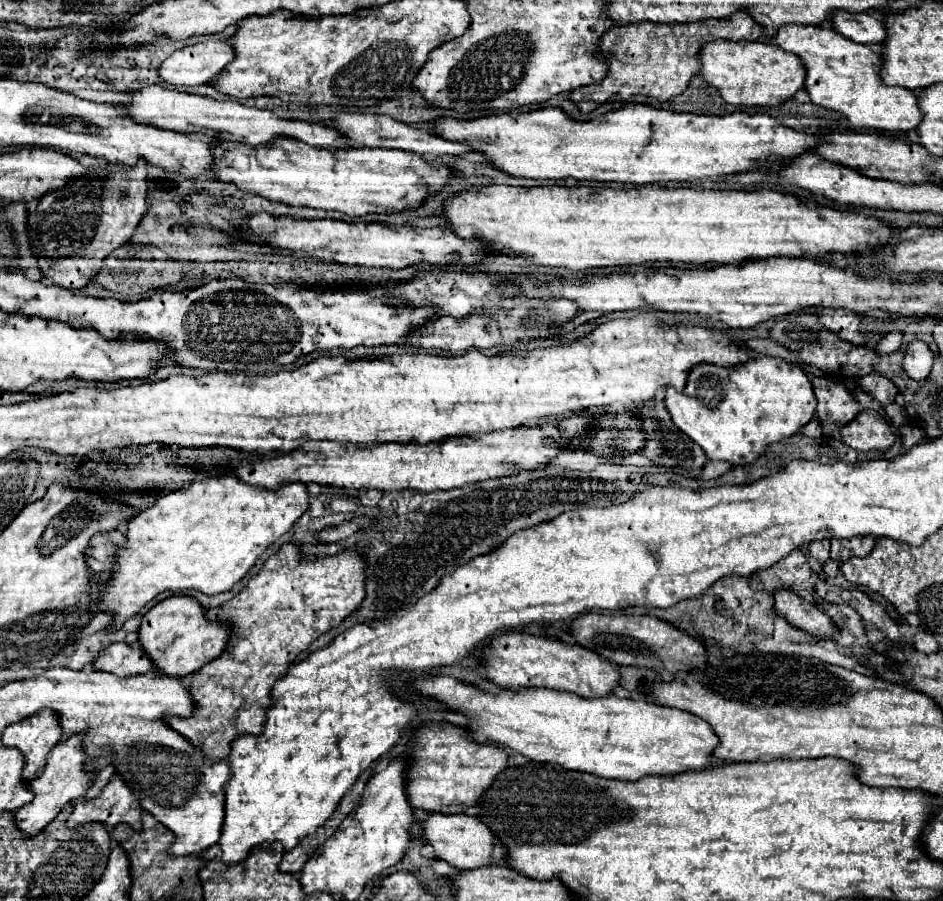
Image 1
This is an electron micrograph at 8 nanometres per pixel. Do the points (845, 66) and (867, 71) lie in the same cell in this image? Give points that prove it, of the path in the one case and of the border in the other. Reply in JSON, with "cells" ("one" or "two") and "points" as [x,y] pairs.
{"cells":"one","points":[[856,70]]}

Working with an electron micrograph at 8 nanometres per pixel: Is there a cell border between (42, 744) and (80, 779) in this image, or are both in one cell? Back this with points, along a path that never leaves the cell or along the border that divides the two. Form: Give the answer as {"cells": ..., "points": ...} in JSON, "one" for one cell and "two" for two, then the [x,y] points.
{"cells":"two","points":[[27,783],[36,779],[40,772],[43,772],[47,755],[63,739]]}

